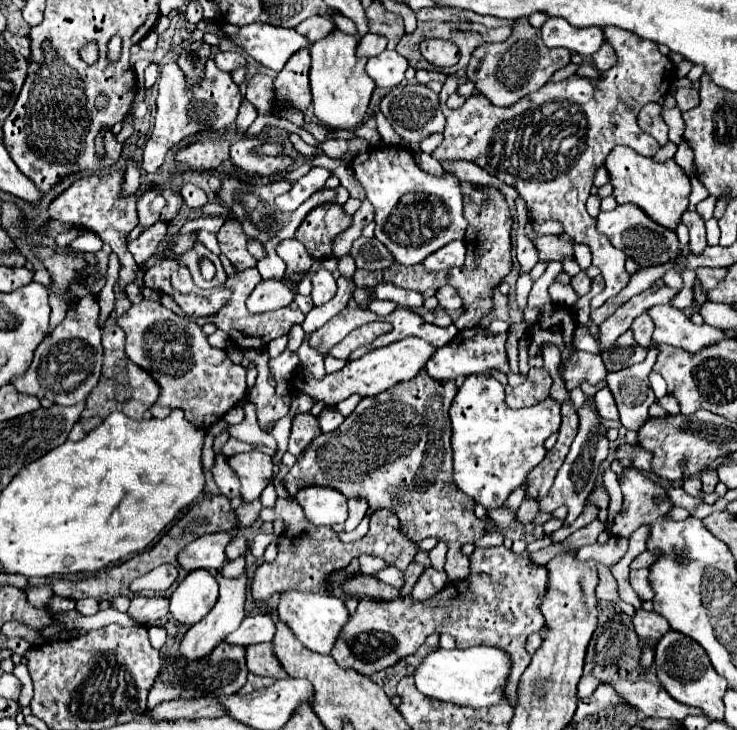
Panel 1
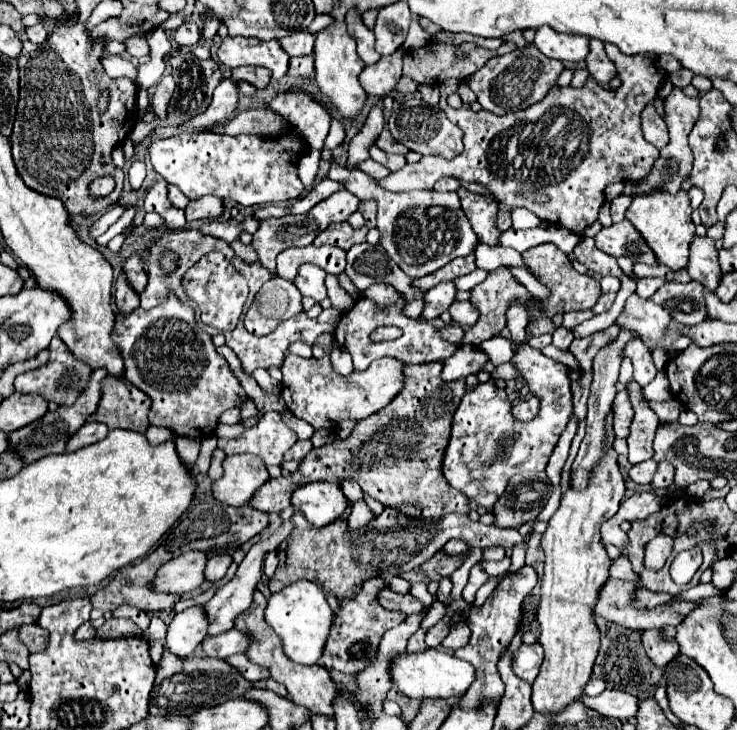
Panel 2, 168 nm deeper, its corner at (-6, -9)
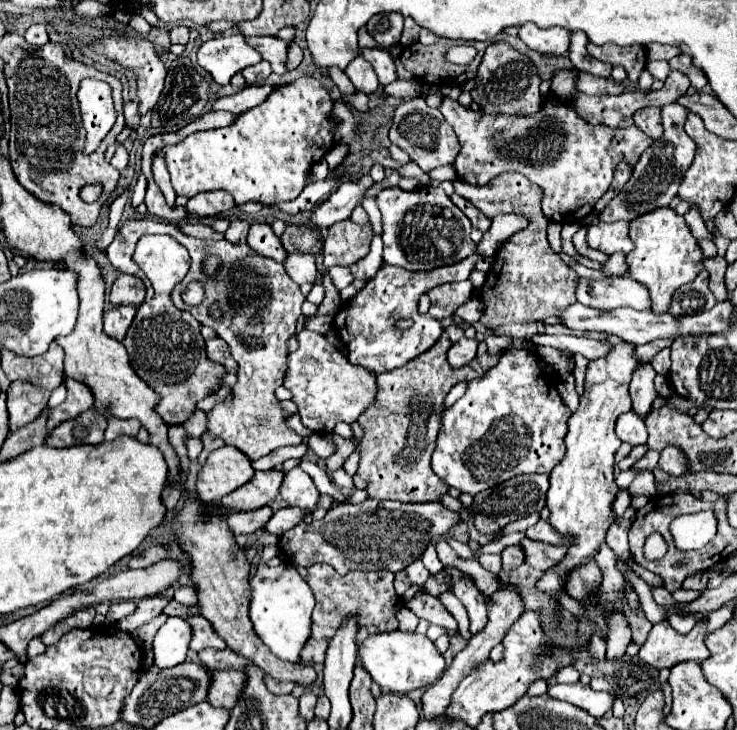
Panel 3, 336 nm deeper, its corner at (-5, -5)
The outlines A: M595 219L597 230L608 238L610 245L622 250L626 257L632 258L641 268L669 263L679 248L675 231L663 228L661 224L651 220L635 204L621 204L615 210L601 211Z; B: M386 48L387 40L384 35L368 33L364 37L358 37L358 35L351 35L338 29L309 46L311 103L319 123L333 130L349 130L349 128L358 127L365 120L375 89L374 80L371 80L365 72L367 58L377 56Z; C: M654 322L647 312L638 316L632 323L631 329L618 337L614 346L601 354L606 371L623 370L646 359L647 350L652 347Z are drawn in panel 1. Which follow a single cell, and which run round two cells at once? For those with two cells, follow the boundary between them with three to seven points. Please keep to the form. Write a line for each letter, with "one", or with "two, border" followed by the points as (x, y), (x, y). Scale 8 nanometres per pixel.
A: one
B: two, border (359, 37), (356, 53), (366, 58)
C: two, border (631, 328), (633, 339), (646, 350)

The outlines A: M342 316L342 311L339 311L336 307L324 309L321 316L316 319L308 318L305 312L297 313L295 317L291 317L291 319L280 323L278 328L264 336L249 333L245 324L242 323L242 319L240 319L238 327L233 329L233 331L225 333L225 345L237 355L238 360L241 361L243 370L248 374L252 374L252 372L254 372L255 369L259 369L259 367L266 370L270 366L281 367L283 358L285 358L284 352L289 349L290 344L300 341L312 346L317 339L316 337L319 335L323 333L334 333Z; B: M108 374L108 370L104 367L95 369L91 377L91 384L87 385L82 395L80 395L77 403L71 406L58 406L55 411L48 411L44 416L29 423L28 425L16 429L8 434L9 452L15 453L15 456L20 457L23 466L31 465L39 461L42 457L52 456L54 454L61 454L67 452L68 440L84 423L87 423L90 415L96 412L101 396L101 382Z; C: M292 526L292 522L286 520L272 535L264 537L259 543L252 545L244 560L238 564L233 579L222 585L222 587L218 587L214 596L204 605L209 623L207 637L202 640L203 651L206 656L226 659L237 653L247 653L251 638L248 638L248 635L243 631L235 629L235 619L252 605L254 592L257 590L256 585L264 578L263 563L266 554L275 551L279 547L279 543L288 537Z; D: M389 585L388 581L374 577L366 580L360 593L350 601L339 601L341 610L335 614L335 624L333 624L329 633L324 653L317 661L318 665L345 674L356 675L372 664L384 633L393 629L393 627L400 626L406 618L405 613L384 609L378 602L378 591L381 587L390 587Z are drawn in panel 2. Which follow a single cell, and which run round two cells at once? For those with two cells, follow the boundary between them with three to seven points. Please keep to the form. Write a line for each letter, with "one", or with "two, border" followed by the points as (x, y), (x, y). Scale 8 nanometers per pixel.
A: one
B: one
C: two, border (234, 628), (232, 627), (219, 635), (207, 636)
D: one

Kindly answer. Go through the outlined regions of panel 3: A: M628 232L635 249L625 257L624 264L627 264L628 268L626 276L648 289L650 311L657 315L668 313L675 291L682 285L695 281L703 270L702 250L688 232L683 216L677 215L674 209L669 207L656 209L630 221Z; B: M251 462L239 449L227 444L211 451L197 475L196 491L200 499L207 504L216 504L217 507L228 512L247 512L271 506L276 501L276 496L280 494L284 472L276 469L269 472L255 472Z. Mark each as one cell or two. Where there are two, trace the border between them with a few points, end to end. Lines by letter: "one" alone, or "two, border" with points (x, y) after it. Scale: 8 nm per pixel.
A: one
B: two, border (255, 472), (243, 484), (228, 492), (215, 503)

